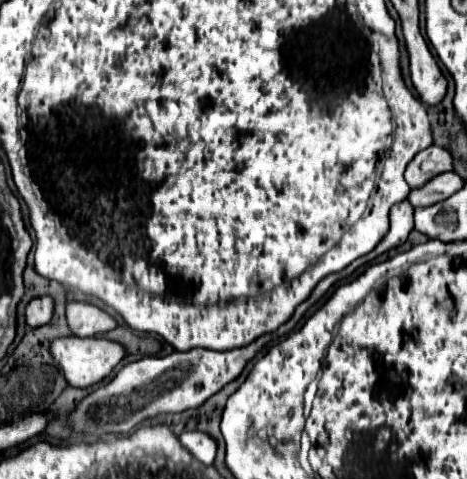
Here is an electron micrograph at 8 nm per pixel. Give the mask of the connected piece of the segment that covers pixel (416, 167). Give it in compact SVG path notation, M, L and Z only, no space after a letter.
M431 145L411 159L405 169L405 181L409 183L409 187L419 187L431 177L445 171L451 171L451 155L447 153L447 149Z

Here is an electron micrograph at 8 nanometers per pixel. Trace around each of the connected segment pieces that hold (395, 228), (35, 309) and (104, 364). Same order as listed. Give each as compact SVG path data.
M401 201L397 203L391 213L389 213L389 219L391 219L391 227L389 227L389 233L383 237L383 241L373 249L373 259L379 257L381 253L401 245L407 241L407 235L409 231L413 229L413 207L409 205L409 201Z
M35 297L25 307L25 323L27 327L41 327L53 315L53 299L51 297Z
M69 335L69 337L59 337L59 339L51 341L49 353L51 353L55 365L63 371L69 385L73 385L73 387L89 387L89 385L99 383L101 379L105 379L113 371L113 367L123 359L125 349L119 343L103 339L103 337L101 339L97 339L97 337L81 339L81 337Z

